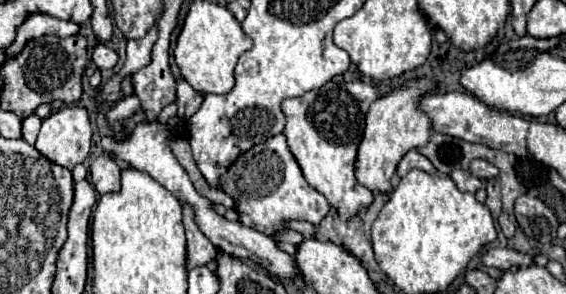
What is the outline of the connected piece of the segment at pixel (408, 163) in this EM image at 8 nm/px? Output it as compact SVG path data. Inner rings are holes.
M415 149L403 155L403 159L401 159L399 165L397 165L397 175L399 175L399 177L405 177L411 169L421 169L421 171L427 171L427 173L431 173L431 175L437 173L437 169L433 167L433 163L431 163L427 157L423 157L421 153L417 153Z

